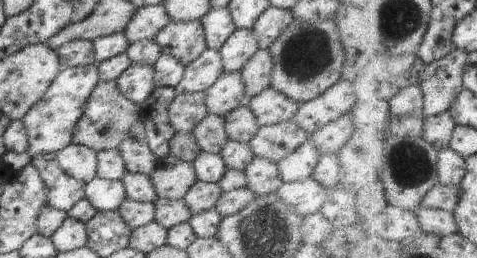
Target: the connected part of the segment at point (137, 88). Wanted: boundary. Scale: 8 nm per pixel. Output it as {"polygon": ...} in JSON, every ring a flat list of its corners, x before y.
{"polygon":[[132,63,115,81,125,98,140,105,155,90,153,67]]}

